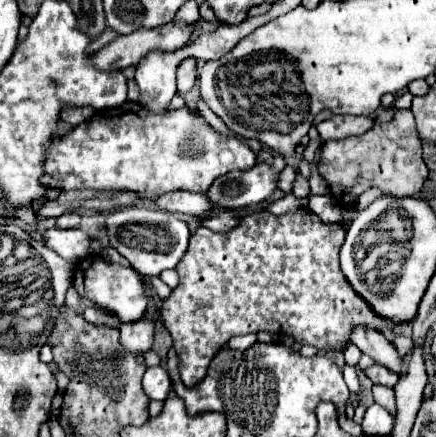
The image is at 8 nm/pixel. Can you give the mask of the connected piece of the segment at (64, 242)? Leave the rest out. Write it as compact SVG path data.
M50 228L44 234L46 246L58 252L64 260L68 262L80 262L86 256L90 256L90 244L92 238L84 230L60 230L60 228Z

